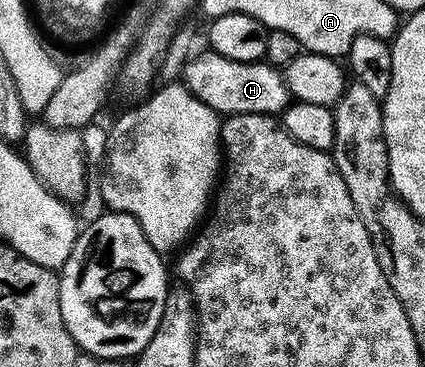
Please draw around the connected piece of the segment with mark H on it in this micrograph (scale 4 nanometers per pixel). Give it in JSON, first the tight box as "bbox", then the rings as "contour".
{"bbox":[181,49,292,117],"contour":[[[203,49],[200,55],[195,55],[188,63],[186,60],[182,64],[181,81],[191,90],[193,97],[197,97],[197,101],[205,101],[209,109],[218,111],[223,117],[241,113],[275,117],[286,111],[292,102],[280,68],[272,67],[266,61],[229,61],[229,57],[221,57],[221,53],[210,49]]]}

